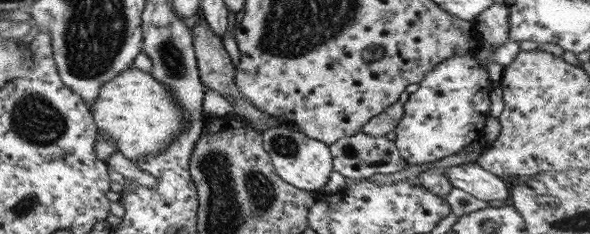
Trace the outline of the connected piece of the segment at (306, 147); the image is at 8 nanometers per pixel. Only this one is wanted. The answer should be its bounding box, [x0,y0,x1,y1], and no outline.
[261,124,332,192]

